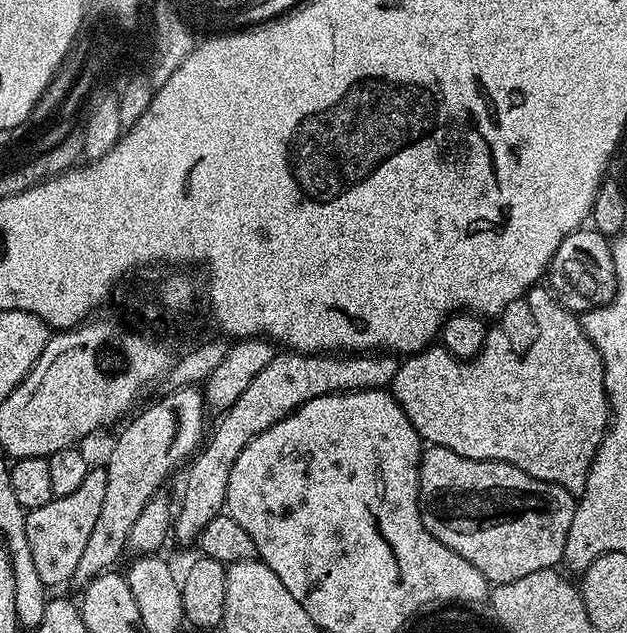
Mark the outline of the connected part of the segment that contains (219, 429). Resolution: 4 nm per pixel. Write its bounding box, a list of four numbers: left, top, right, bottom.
[171,350,398,545]

